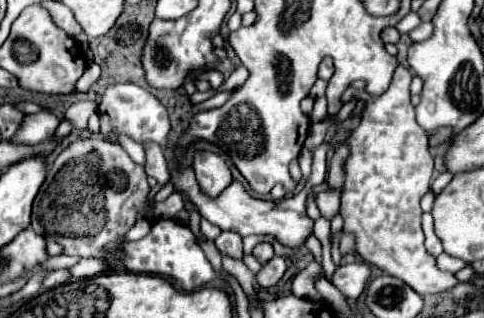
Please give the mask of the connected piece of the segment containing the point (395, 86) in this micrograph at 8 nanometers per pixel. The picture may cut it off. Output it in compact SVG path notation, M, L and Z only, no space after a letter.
M398 65L390 87L380 96L372 97L365 91L361 92L361 99L365 102L365 112L358 125L358 129L348 137L350 157L344 163L346 183L342 191L342 207L340 213L344 217L344 231L356 233L356 247L354 251L366 259L368 263L380 267L386 275L398 277L406 285L410 285L420 295L434 295L446 289L452 289L458 279L454 273L440 271L436 267L436 259L426 253L424 249L424 231L422 231L422 209L420 199L430 189L430 179L434 171L434 159L428 151L428 137L424 129L416 123L414 105L410 103L410 81L412 75L406 67Z

